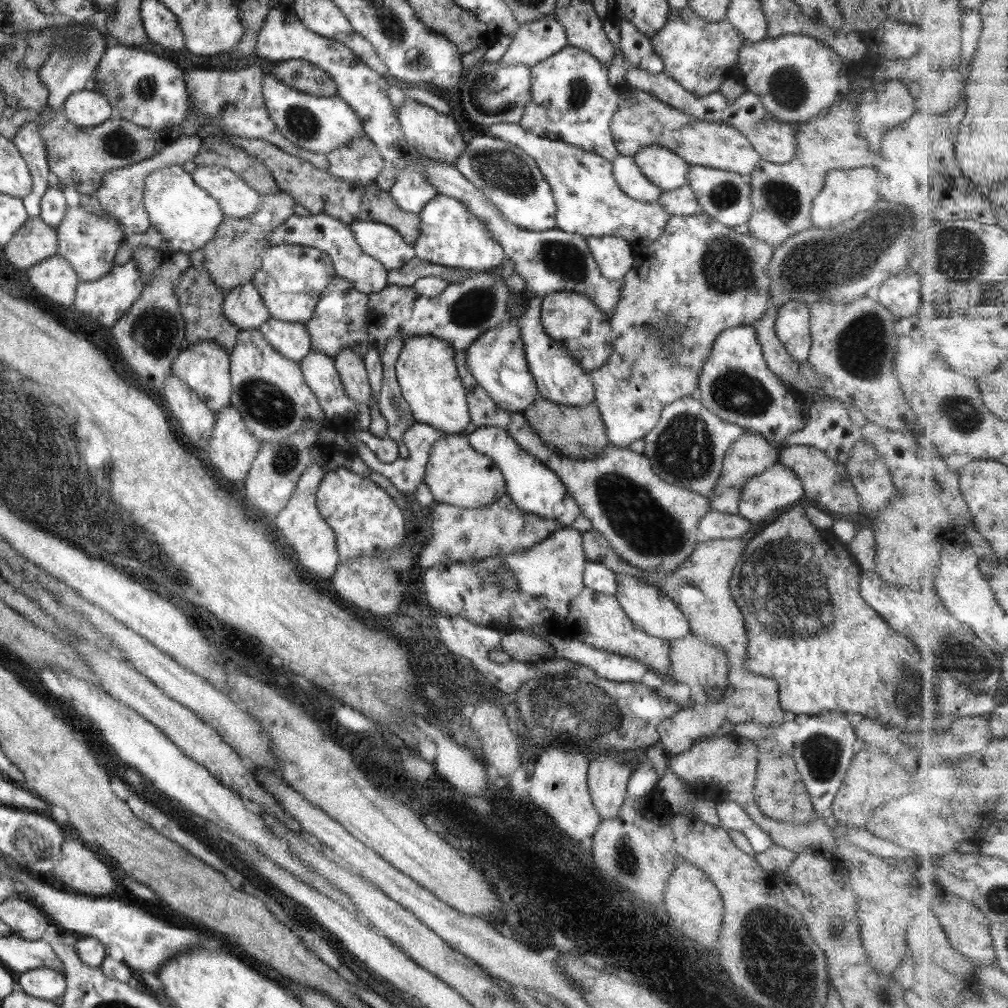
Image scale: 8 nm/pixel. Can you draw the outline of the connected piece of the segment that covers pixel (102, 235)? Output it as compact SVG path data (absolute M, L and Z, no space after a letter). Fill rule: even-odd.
M80 205L69 207L56 228L57 254L74 268L79 282L94 282L114 267L114 256L125 240L125 230L116 219L92 214Z

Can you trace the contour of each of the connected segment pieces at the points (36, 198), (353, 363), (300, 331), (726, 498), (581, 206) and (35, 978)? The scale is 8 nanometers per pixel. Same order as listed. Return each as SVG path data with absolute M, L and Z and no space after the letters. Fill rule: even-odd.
M24 123L14 135L13 143L29 165L33 175L33 192L23 199L29 218L36 218L41 213L41 200L49 187L51 173L45 142L40 136L41 124Z
M346 348L334 357L334 362L346 394L356 404L369 403L371 385L363 357Z
M268 319L259 331L282 356L300 362L312 348L312 339L304 323Z
M756 432L744 433L725 452L721 477L713 491L707 496L712 511L726 515L739 515L739 502L744 485L755 476L762 474L779 460L780 449Z
M499 122L490 125L488 130L490 136L520 147L536 161L555 198L558 229L585 239L616 236L624 238L628 243L636 242L644 248L662 236L670 214L658 202L638 202L626 196L614 178L613 164L595 152L586 152L559 140L536 136L518 123Z
M35 968L19 973L16 981L30 996L44 1001L55 1001L66 990L65 975L51 968Z

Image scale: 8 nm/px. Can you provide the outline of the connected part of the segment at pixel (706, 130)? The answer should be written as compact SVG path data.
M634 87L621 94L619 103L611 120L611 133L615 147L622 156L634 156L643 148L658 144L691 166L717 168L743 177L748 177L761 161L761 156L743 133L727 124L698 120Z

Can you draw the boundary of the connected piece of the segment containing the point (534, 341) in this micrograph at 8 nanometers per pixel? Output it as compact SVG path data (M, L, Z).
M527 293L526 307L519 318L521 339L524 343L524 350L530 373L537 384L539 397L546 400L564 404L566 406L584 406L595 400L595 388L590 378L590 373L586 372L582 365L567 351L567 348L558 341L552 340L545 333L541 323L541 303L542 297L531 296Z

